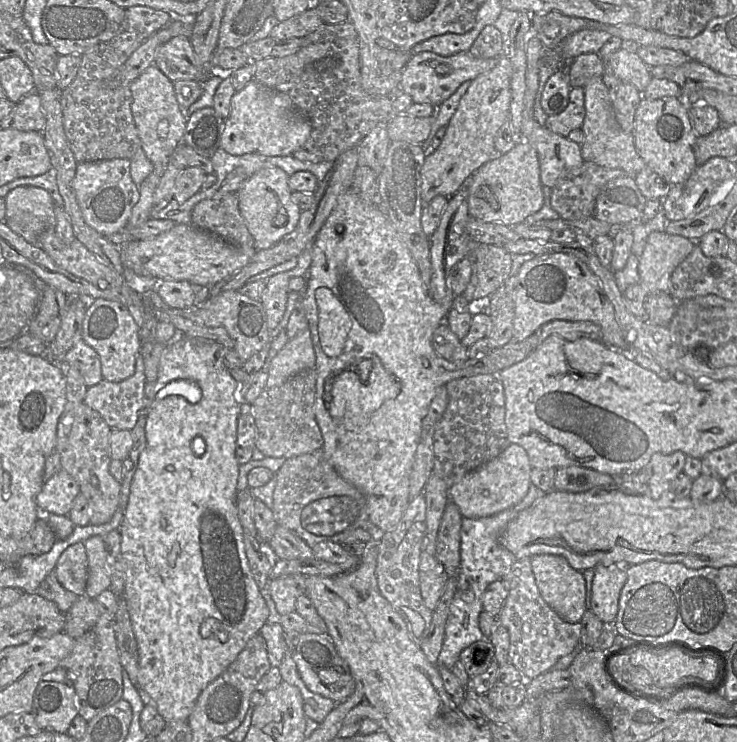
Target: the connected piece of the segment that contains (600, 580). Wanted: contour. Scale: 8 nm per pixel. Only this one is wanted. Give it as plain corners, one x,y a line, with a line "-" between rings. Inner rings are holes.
616,564
598,565
594,568
591,610
604,624
614,623
626,580
626,572

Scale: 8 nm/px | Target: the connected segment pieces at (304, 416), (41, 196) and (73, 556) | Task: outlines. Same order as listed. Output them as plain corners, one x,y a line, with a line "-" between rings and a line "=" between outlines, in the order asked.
316,369
301,371
280,386
264,389
251,404
257,429
255,446
265,457
288,459
323,448
315,418
316,381
=
18,186
5,197
5,222
33,245
49,228
55,228
55,202
50,193
36,186
=
83,543
69,546
60,555
55,566
59,584
77,596
85,595
88,579
88,560

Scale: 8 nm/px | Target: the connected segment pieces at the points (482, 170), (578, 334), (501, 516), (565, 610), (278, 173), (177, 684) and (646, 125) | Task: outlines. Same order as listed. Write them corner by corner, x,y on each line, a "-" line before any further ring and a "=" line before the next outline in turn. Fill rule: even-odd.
524,140
505,154
489,160
467,178
470,217
513,226
539,211
544,204
536,149
=
552,320
541,327
538,346
551,335
558,335
569,341
579,338
601,341
602,329
590,321
=
531,483
527,495
517,505
500,513
483,518
462,519
460,530
460,565
455,576
457,581
457,595
463,592
467,604
474,603
475,598
480,598
485,593
489,584
502,579
509,571
512,564
517,560
515,556
500,543
500,537
507,525
517,517
524,509
530,507
545,492
=
542,554
530,558
534,579
543,600
564,621
568,623
580,622
586,610
586,586
583,571
573,569
568,561
559,555
=
264,168
247,179
237,191
239,210
254,238
256,250
272,247
298,225
302,211
292,199
289,178
281,168
=
176,329
176,333
166,344
161,355
157,380
155,383
155,399
146,416
146,446
139,455
137,469
133,475
128,504
118,529
121,536
121,553
124,559
124,598
130,615
132,628
136,637
139,653
139,671
137,689
144,701
144,706
152,703
166,723
187,721
200,693
220,676
245,648
247,642
259,634
261,627
267,623
269,609
251,574
245,554
244,530
238,518
237,480
239,464
236,460
237,419
241,399
238,397
239,383
232,377
224,361
224,346
218,342
200,337
185,337
-
181,382
196,382
202,396
197,403
189,403
180,391
172,390
182,386
=
681,97
641,99
636,110
633,137
637,152
647,167
671,185
686,181
697,167
695,146
699,136
694,132
689,108

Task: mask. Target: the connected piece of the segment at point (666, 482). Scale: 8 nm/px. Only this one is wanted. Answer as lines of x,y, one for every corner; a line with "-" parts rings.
681,451
672,454
654,453
645,466
646,484
650,497
658,499
662,494
673,491
673,483
683,473
686,455

